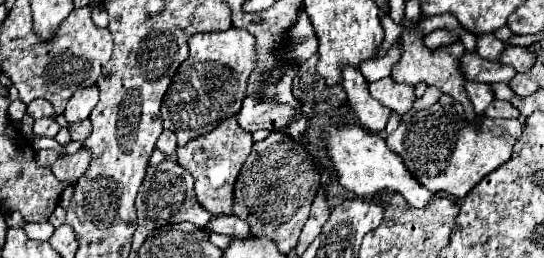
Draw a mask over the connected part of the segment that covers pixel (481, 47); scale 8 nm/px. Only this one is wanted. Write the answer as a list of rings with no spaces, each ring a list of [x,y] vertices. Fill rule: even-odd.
[[[492,33],[478,37],[478,55],[484,57],[484,59],[498,61],[504,49],[506,49],[506,43],[504,41],[498,41]]]

